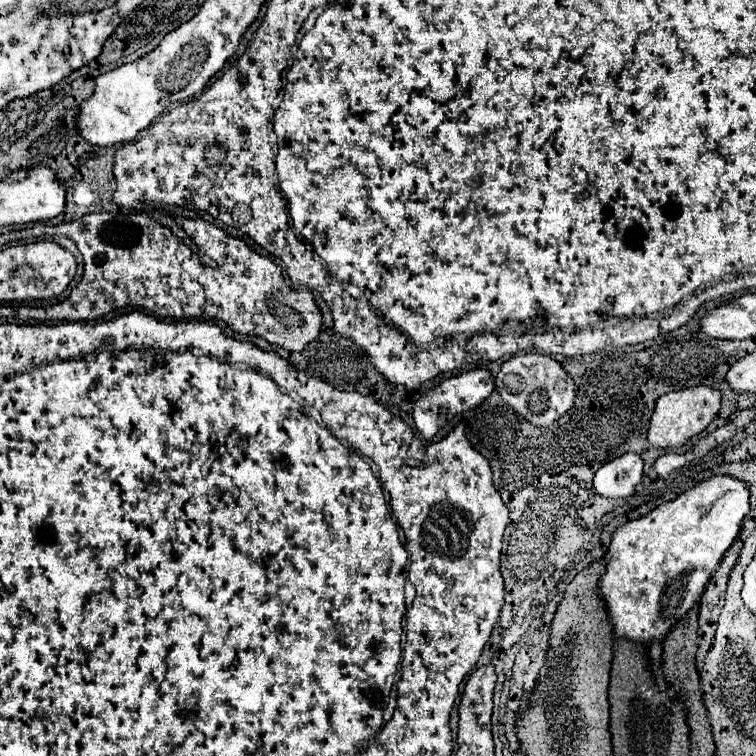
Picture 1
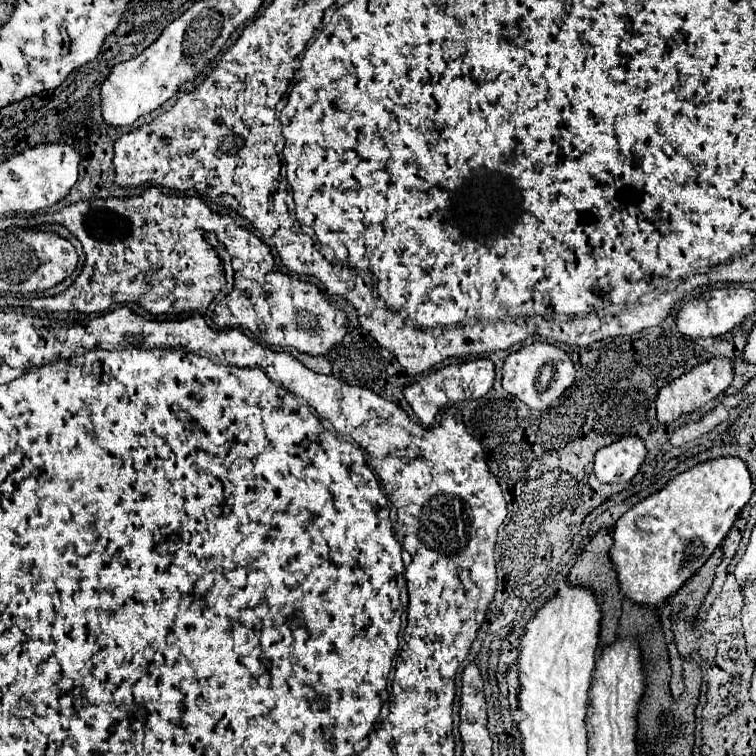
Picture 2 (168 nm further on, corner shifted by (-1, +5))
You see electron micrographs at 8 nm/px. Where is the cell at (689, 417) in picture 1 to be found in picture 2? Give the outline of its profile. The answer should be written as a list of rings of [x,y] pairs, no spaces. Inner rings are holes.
[[[717,357],[717,359],[709,359],[709,361],[703,361],[699,363],[697,367],[693,367],[691,371],[683,373],[679,379],[667,383],[657,399],[655,399],[655,405],[657,405],[657,419],[661,423],[671,423],[675,421],[677,417],[685,415],[685,413],[693,413],[697,411],[701,405],[709,403],[711,399],[715,399],[719,393],[723,393],[733,381],[733,361],[731,359],[725,359],[725,357]]]

